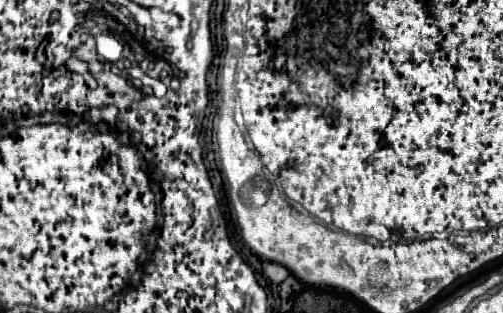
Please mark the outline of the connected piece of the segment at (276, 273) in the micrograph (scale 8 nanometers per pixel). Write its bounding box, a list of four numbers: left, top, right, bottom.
[263,262,289,284]

